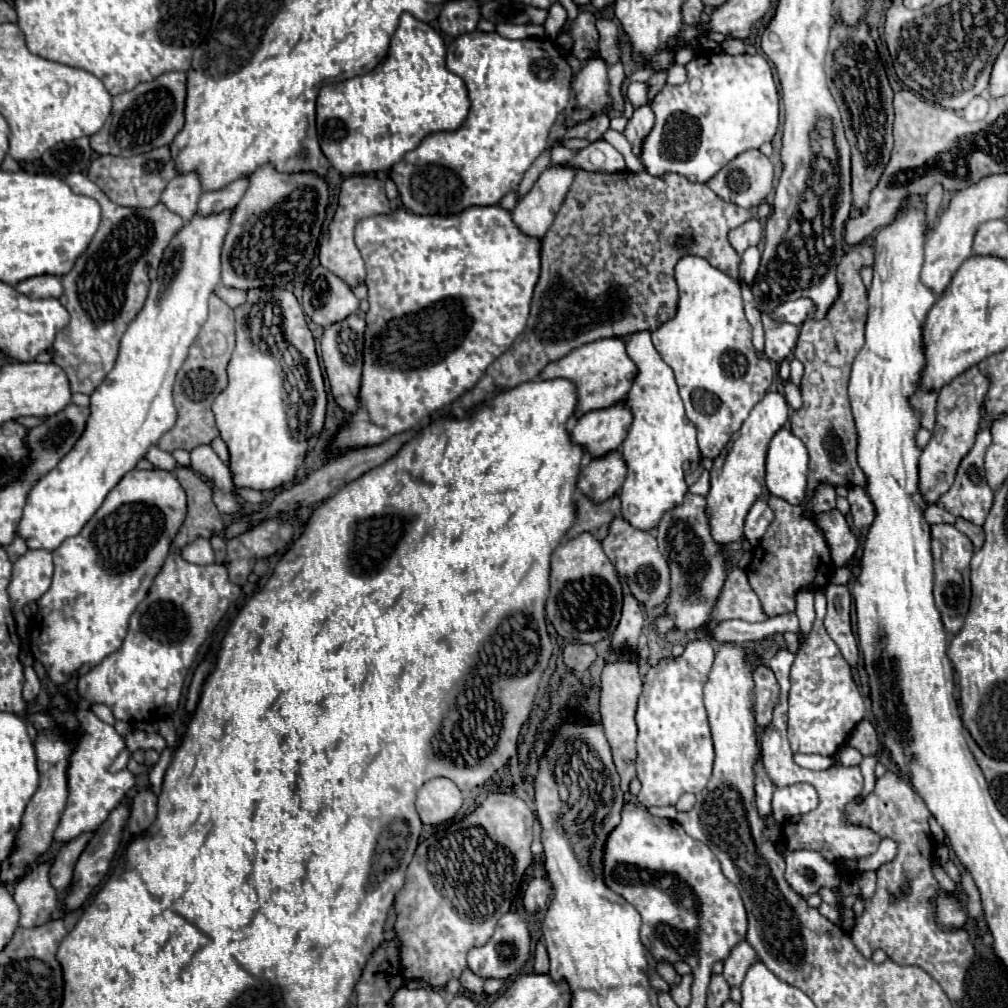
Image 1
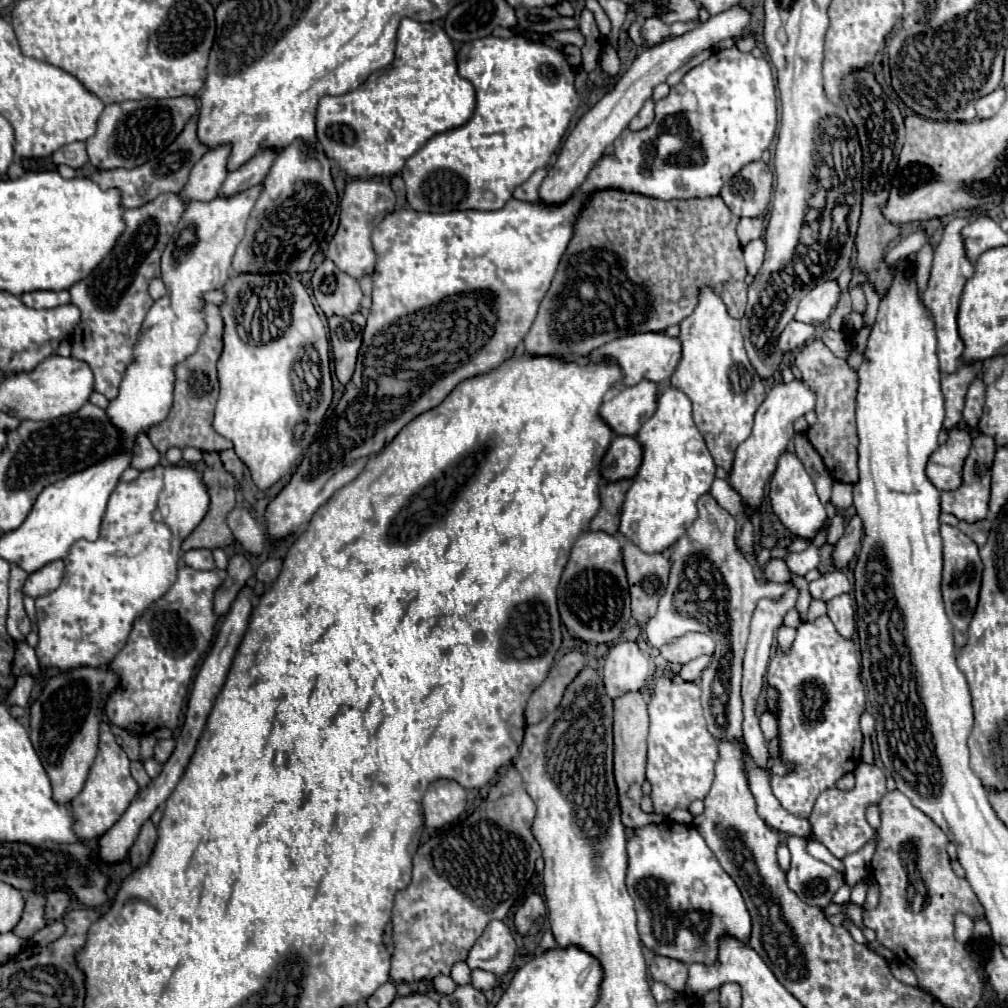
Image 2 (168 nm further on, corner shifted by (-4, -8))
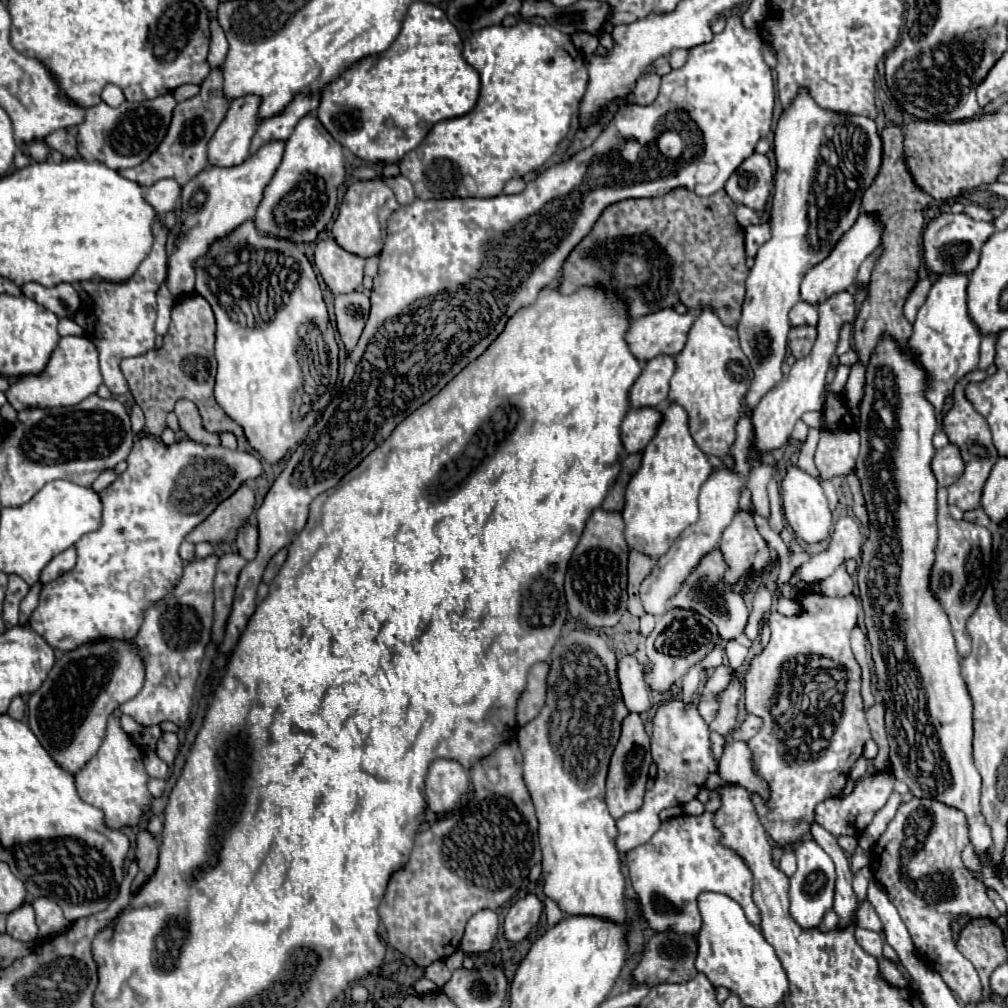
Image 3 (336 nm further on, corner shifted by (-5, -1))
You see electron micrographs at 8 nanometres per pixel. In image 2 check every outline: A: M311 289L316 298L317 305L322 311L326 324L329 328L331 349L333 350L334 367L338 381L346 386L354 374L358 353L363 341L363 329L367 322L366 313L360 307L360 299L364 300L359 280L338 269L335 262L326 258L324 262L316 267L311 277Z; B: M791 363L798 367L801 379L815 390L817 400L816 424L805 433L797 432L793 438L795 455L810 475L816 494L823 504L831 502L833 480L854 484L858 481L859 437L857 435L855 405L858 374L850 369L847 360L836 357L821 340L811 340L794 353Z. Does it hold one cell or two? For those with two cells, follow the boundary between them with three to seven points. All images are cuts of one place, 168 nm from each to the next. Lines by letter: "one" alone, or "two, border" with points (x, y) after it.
A: two, border (362, 311), (357, 311), (347, 316), (332, 314), (325, 319)
B: two, border (805, 433), (809, 443), (819, 454), (827, 468), (827, 472), (833, 479)

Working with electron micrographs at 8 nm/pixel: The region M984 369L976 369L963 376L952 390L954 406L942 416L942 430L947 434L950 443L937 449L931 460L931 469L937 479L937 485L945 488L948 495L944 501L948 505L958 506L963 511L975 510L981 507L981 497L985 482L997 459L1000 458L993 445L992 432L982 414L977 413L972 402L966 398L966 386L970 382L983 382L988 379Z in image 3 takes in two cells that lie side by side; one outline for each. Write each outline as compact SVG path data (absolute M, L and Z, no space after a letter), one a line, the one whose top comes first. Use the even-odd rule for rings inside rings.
M976 369L963 376L952 390L954 406L950 407L946 414L942 416L941 428L947 434L950 443L957 445L958 449L961 450L960 454L965 464L961 478L958 478L957 482L946 488L948 495L944 496L944 501L948 505L958 506L963 511L971 511L981 507L981 497L985 482L987 482L995 462L1000 458L997 449L993 445L989 424L982 414L977 413L972 402L966 398L965 392L966 386L970 382L983 382L988 379L987 375L984 369Z
M953 443L937 449L931 460L931 469L937 479L937 485L940 488L948 488L961 478L965 469L964 461L960 454L961 450Z

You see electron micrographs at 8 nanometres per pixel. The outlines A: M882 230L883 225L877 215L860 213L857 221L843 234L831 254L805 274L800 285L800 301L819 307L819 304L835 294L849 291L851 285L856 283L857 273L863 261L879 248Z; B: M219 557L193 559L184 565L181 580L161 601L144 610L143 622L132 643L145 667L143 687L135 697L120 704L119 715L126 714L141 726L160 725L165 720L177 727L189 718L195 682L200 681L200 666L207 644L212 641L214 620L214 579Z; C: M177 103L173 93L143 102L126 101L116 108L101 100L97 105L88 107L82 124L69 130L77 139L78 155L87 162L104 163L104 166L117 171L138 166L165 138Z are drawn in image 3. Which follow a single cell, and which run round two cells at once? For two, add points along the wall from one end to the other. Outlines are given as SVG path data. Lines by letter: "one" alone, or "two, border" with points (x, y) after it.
A: one
B: one
C: one

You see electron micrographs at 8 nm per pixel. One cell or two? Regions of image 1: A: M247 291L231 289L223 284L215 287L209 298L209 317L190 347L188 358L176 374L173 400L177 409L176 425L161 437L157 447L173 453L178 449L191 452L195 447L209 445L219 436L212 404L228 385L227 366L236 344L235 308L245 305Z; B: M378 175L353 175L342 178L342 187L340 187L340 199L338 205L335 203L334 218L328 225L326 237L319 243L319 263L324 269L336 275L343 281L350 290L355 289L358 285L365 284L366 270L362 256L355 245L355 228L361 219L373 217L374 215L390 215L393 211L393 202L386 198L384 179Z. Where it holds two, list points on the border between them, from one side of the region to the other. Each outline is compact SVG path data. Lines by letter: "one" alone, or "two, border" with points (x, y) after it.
A: two, border (213, 292), (224, 301), (234, 308)
B: one

